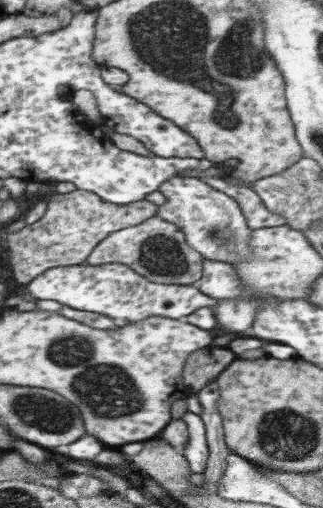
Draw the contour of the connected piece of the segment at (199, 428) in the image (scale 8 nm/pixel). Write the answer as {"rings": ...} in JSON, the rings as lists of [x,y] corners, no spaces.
{"rings":[[[186,412],[180,419],[188,427],[188,442],[182,457],[186,459],[191,473],[203,474],[208,458],[203,423],[195,413]]]}

